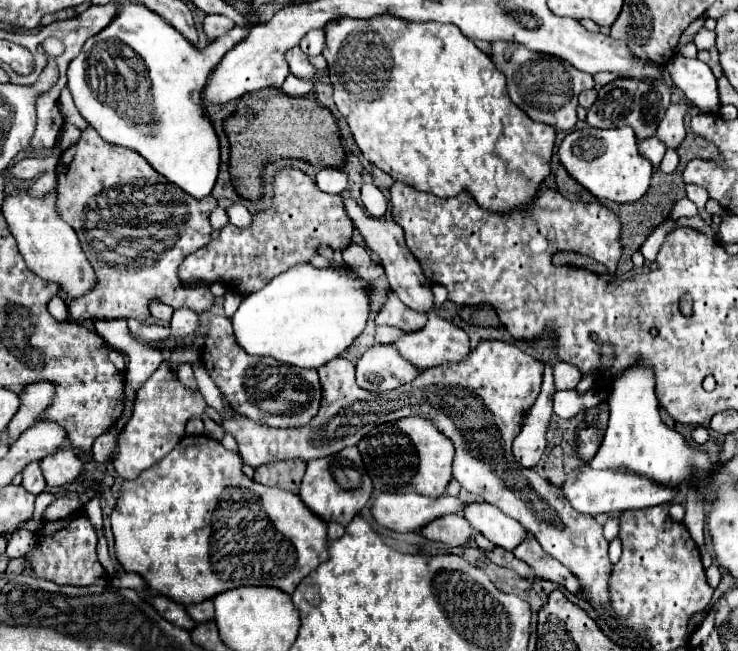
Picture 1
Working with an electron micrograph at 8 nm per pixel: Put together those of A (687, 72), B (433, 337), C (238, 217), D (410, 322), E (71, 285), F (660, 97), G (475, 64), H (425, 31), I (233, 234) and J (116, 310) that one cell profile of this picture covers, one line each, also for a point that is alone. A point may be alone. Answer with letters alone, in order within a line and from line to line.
A
B
C
D
E
F
G H
I
J

